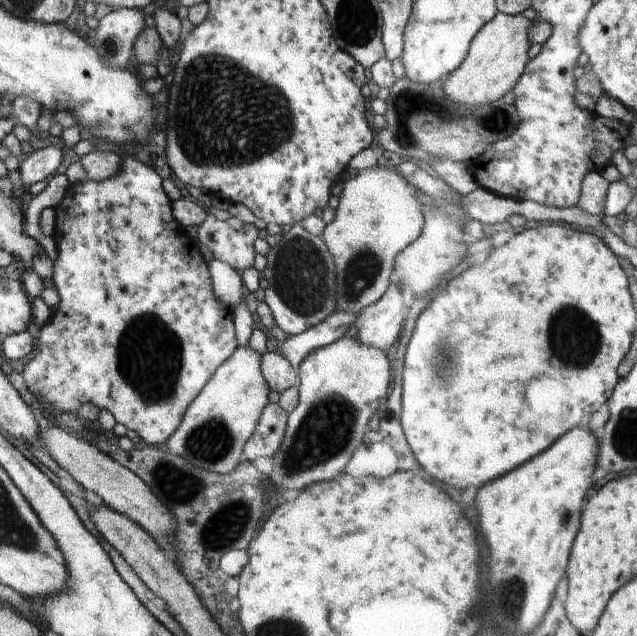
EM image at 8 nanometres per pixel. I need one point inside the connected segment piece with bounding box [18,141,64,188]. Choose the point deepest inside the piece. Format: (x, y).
(43, 161)

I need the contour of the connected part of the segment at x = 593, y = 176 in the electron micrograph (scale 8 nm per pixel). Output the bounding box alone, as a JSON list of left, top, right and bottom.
[576,172,608,216]

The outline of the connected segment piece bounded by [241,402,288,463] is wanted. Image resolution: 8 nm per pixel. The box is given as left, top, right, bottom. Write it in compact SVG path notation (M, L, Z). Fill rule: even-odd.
M268 403L262 410L252 436L244 444L241 461L252 463L260 456L272 458L282 446L286 432L287 412L279 403Z

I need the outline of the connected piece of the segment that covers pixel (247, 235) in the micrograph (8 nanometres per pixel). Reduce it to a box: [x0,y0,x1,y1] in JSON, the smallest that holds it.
[197,212,258,272]

